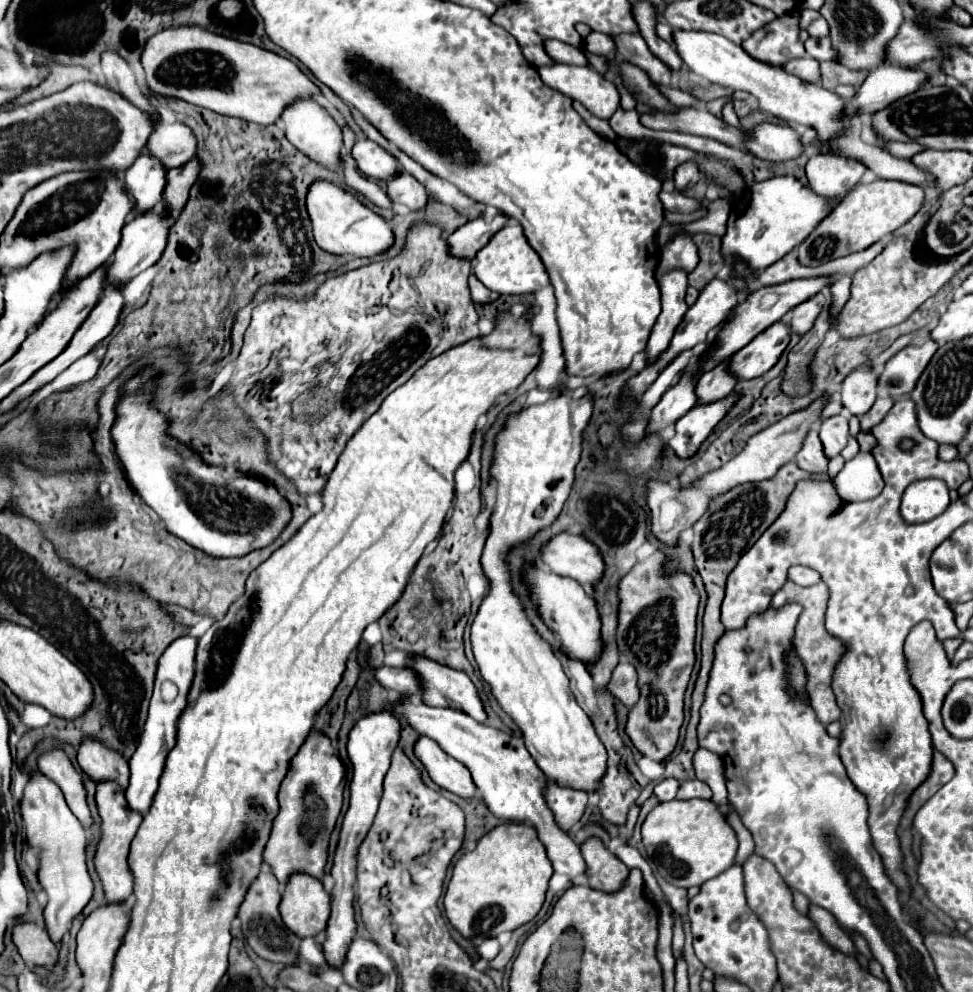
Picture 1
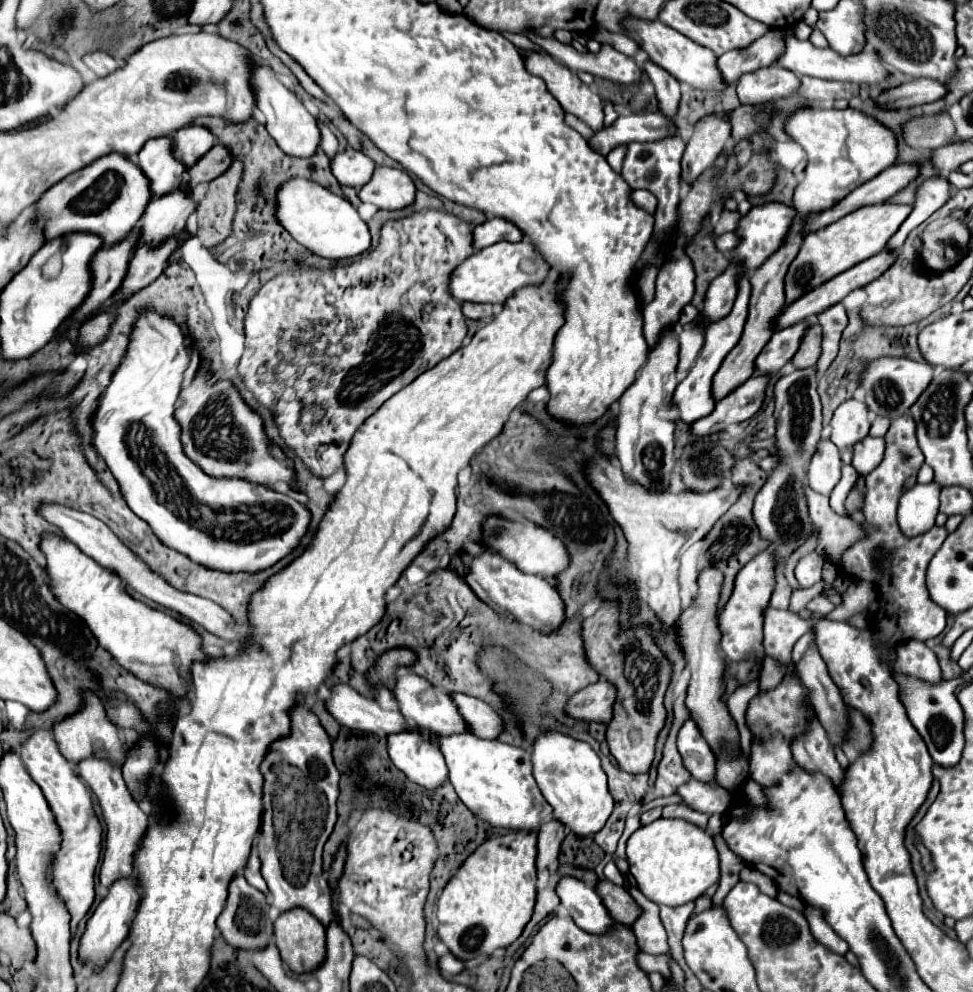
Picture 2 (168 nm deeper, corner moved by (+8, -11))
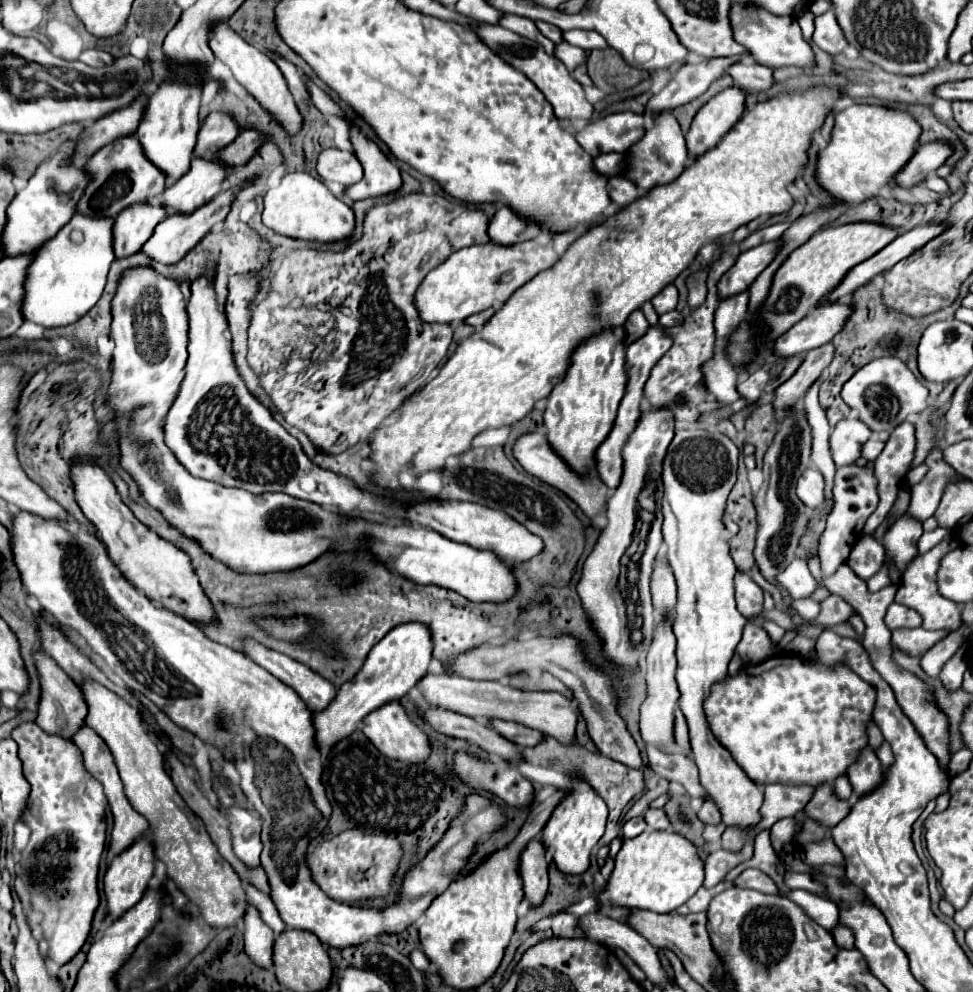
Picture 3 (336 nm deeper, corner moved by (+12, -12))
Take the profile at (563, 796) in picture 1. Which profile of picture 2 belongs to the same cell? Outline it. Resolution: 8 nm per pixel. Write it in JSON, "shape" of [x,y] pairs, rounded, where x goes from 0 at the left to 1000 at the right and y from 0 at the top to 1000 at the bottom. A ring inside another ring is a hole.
{"shape":[[[563,828],[553,838],[553,862],[551,862],[551,876],[553,880],[565,876],[573,870],[576,850],[580,848],[580,832],[573,828]]]}

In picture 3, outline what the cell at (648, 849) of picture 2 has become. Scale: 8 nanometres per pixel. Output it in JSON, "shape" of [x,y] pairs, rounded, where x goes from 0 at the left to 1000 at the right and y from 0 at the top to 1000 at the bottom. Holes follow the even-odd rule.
{"shape":[[[664,837],[654,845],[639,849],[633,863],[633,875],[619,899],[621,911],[641,915],[660,915],[678,921],[693,919],[709,907],[724,889],[724,865],[713,849],[693,839]]]}

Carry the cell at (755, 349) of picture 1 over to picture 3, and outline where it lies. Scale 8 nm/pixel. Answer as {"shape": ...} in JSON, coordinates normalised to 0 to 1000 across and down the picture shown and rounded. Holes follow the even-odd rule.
{"shape":[[[869,302],[839,308],[830,319],[826,319],[810,335],[795,343],[795,359],[824,359],[835,351],[853,345],[874,319],[872,313],[874,308]]]}

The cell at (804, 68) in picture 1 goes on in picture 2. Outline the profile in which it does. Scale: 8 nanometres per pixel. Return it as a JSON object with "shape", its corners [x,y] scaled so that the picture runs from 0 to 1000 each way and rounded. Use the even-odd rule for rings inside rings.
{"shape":[[[791,66],[763,76],[756,92],[763,106],[777,106],[810,98],[820,90],[820,86],[822,82],[814,72]]]}

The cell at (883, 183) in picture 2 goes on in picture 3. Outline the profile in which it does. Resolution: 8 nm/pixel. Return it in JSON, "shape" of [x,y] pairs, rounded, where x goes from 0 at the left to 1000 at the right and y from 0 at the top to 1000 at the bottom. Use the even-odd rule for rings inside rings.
{"shape":[[[956,143],[956,145],[943,147],[939,157],[933,161],[933,165],[919,177],[919,185],[927,190],[937,190],[950,183],[950,179],[962,169],[966,169],[976,155],[978,155],[978,149],[972,143]]]}

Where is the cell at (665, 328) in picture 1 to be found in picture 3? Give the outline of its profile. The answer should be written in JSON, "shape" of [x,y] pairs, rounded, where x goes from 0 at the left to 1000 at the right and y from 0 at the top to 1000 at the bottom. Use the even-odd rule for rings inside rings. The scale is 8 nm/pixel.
{"shape":[[[660,405],[660,417],[639,452],[641,476],[637,490],[625,504],[625,530],[619,534],[615,548],[600,567],[594,599],[610,633],[621,645],[621,657],[627,665],[652,671],[658,659],[670,647],[674,629],[668,599],[672,565],[680,552],[680,466],[687,448],[693,442],[693,419],[687,411],[666,411]]]}

